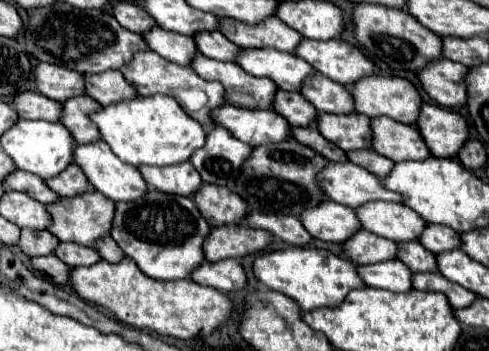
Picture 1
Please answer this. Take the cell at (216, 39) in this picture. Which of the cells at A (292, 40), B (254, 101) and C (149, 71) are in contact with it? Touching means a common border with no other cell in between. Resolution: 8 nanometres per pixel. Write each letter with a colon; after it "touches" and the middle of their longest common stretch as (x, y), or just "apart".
A: touches (229, 39)
B: touches (217, 60)
C: apart

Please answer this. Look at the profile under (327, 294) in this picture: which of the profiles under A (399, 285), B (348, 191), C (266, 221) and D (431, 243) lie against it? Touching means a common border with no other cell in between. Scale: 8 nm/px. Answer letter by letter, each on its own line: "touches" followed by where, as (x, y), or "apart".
A: touches (360, 276)
B: apart
C: touches (296, 246)
D: apart

